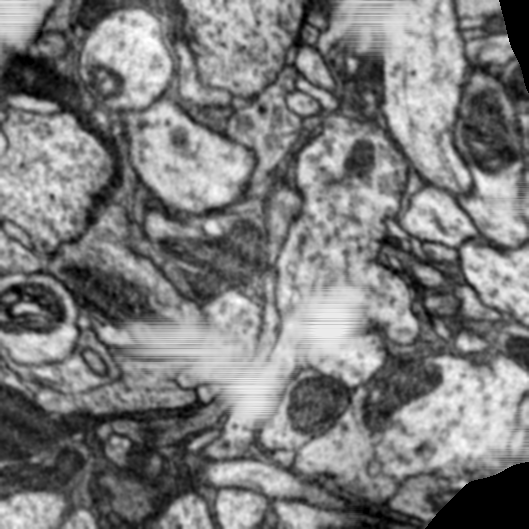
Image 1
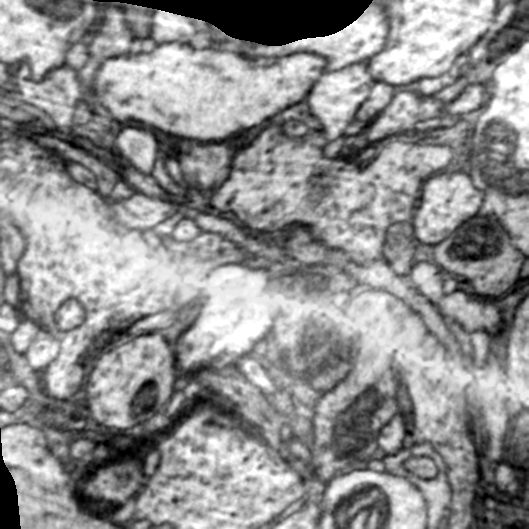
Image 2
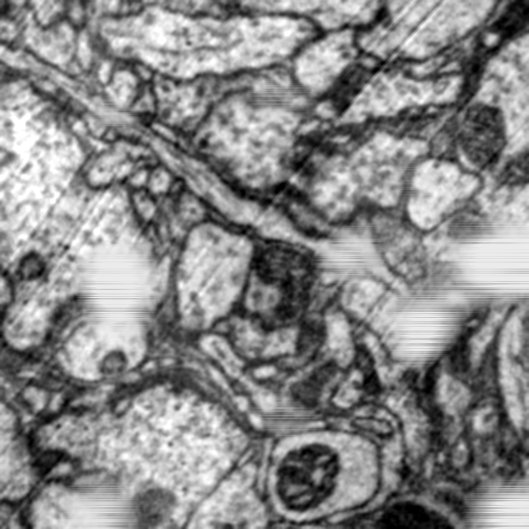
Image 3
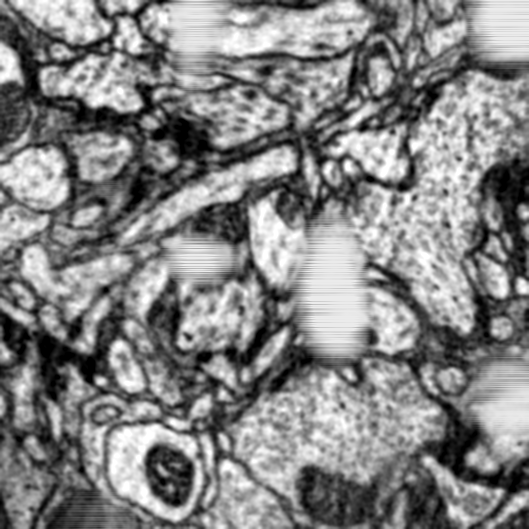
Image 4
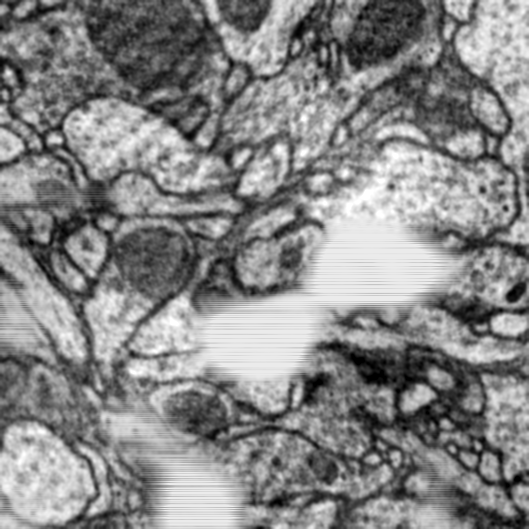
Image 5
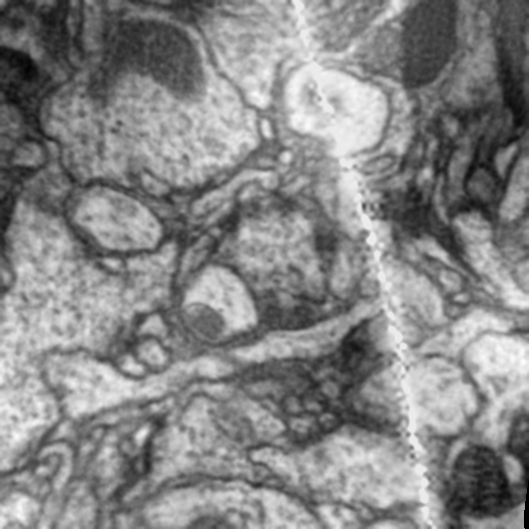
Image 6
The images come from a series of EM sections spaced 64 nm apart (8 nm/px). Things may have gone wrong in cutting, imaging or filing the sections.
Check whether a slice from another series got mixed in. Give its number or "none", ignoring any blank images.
5

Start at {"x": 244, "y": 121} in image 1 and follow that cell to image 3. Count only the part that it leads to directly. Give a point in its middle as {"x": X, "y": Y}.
{"x": 181, "y": 215}

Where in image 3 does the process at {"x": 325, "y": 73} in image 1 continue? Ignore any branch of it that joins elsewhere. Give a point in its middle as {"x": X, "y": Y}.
{"x": 106, "y": 162}

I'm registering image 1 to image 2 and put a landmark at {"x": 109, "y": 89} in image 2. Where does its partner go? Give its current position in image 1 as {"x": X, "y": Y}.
{"x": 412, "y": 9}

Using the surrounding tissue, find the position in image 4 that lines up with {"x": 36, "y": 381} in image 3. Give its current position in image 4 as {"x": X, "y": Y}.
{"x": 445, "y": 362}

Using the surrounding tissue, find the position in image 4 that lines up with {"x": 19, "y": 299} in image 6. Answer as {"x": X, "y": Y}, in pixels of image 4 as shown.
{"x": 454, "y": 241}

